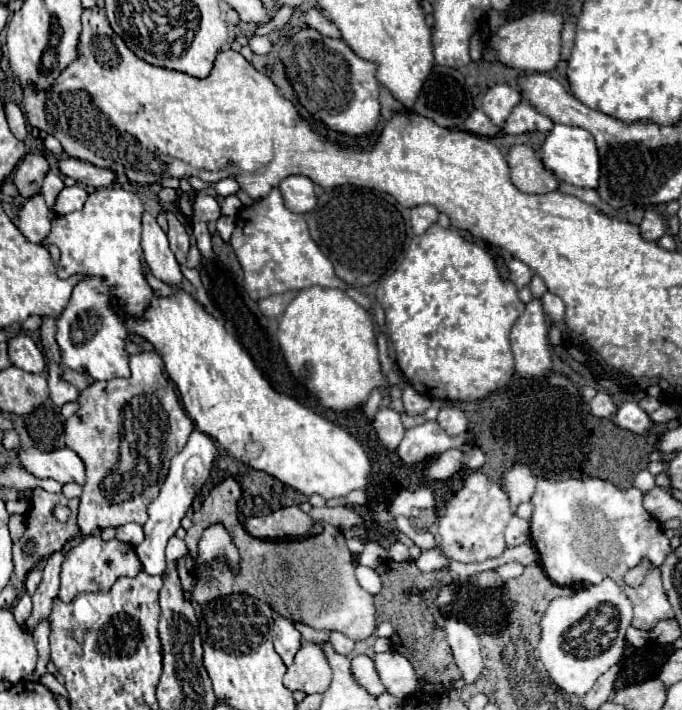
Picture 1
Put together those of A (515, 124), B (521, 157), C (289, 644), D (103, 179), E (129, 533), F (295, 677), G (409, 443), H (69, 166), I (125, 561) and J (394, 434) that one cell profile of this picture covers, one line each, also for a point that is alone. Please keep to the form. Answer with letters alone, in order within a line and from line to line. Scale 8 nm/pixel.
A
B
C
D H
E
F
G
I
J

